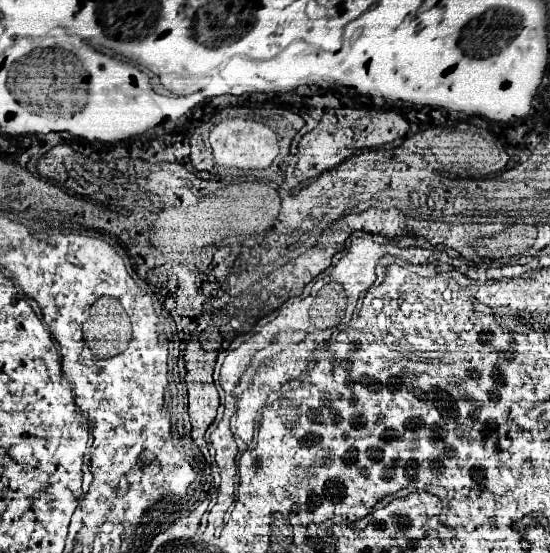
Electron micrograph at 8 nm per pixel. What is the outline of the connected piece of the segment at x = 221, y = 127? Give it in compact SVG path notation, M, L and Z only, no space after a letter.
M233 118L225 120L221 124L215 124L211 130L211 146L215 154L215 162L227 168L241 168L241 170L263 170L269 168L271 162L279 154L279 144L275 132L259 122L245 120L245 118Z

